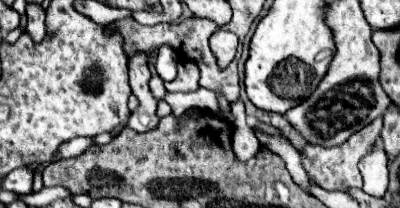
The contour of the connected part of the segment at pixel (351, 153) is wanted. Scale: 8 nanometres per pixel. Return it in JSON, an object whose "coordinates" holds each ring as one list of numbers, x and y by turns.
{"coordinates":[[378,116,372,124,364,126,360,132,352,134,344,144,324,148,324,146,306,146,302,154,302,164,308,172,308,176,320,184,324,190,346,190,346,188,360,188,360,170,358,170,358,160,370,150,370,146,378,140,378,134,382,130,382,118]]}

